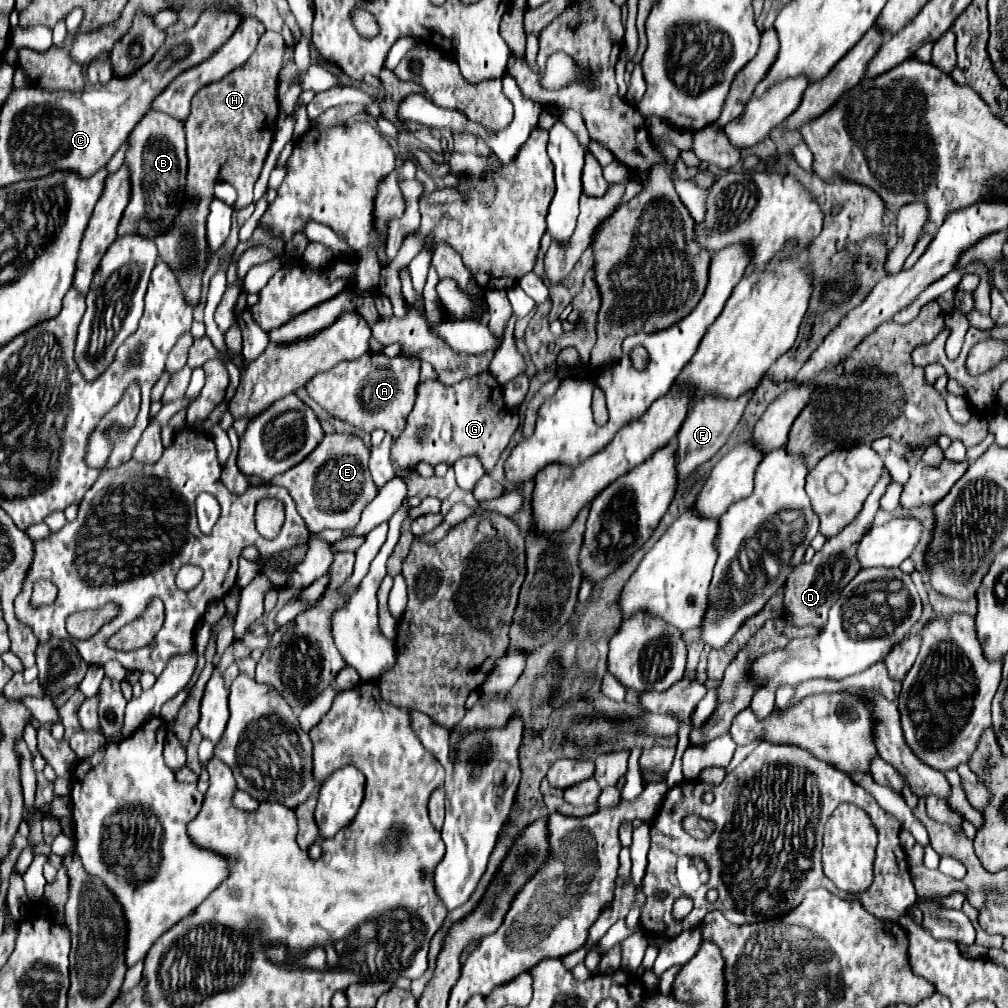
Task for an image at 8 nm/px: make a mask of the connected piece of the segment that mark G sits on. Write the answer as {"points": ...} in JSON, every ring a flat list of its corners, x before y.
{"points":[[490,372,464,378,454,386,426,380,418,384,416,404,406,418,406,428,392,442,390,460,394,460,398,468,414,470,418,462,428,462,432,466,440,462,454,464,458,458,474,454,482,460,486,472,492,472,518,430,518,422,518,414,506,410,502,386]]}

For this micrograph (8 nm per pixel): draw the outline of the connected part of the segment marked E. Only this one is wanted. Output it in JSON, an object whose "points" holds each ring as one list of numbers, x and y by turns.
{"points":[[334,432,330,436,324,436,324,440,312,450,306,460,310,458,318,458,318,476,314,466,302,462,296,464,296,468,290,468,288,472,276,476,272,484,284,486,290,492,292,500,296,502,296,510,308,524,310,532,322,532,326,528,341,531,354,529,366,504,372,502,372,498,378,494,378,488,368,472,368,446,358,436,352,436,348,432]]}

